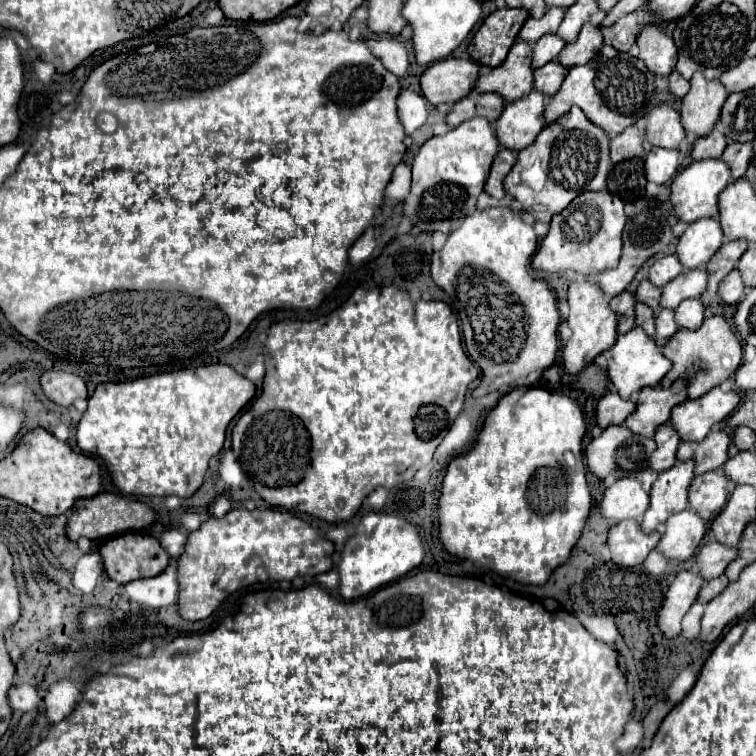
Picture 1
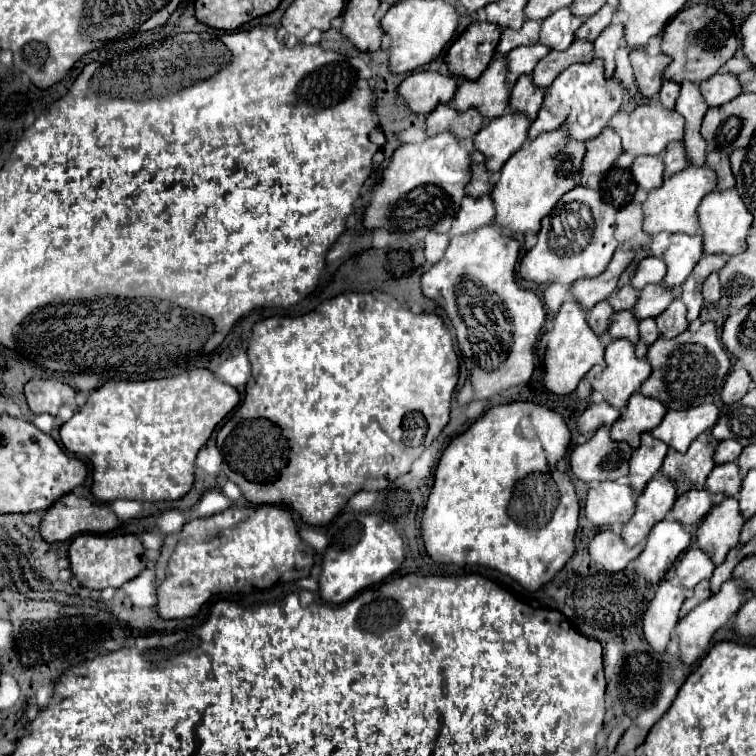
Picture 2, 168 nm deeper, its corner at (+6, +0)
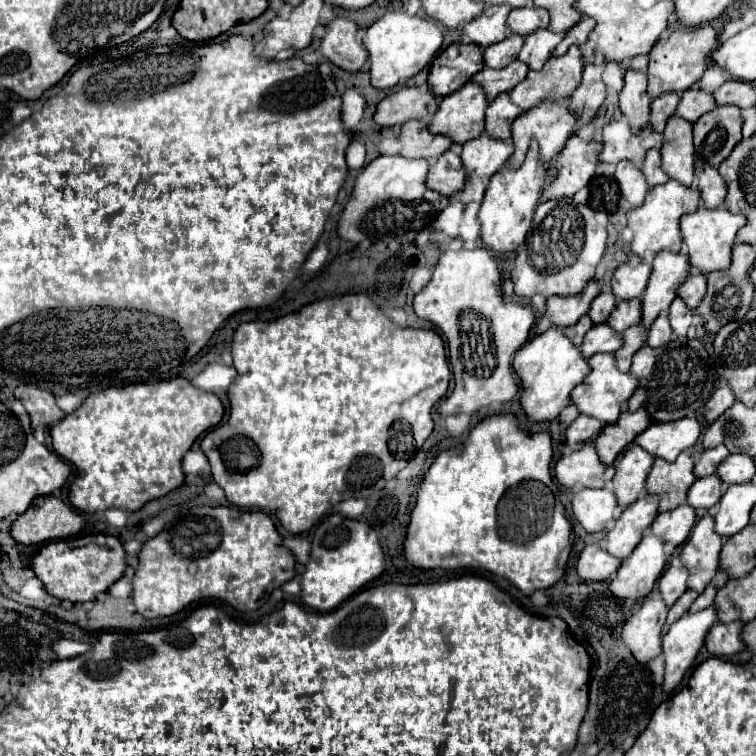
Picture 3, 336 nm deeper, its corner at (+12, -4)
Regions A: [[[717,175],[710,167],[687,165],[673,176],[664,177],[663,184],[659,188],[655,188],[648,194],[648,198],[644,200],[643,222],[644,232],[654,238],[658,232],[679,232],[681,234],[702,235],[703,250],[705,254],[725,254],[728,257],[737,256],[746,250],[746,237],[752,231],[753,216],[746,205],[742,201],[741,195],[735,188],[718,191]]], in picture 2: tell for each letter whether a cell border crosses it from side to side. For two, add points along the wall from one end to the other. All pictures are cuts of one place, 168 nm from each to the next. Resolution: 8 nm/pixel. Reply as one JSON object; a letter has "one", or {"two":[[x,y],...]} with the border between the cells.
{"A":{"two":[[715,189],[710,191],[697,207],[697,227],[699,232]]}}

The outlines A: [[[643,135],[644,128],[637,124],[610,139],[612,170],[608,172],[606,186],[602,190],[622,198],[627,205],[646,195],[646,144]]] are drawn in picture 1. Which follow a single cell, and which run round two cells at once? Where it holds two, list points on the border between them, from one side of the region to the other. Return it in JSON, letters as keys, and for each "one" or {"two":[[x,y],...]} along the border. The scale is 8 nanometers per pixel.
{"A":{"two":[[643,158],[637,156],[612,162]]}}

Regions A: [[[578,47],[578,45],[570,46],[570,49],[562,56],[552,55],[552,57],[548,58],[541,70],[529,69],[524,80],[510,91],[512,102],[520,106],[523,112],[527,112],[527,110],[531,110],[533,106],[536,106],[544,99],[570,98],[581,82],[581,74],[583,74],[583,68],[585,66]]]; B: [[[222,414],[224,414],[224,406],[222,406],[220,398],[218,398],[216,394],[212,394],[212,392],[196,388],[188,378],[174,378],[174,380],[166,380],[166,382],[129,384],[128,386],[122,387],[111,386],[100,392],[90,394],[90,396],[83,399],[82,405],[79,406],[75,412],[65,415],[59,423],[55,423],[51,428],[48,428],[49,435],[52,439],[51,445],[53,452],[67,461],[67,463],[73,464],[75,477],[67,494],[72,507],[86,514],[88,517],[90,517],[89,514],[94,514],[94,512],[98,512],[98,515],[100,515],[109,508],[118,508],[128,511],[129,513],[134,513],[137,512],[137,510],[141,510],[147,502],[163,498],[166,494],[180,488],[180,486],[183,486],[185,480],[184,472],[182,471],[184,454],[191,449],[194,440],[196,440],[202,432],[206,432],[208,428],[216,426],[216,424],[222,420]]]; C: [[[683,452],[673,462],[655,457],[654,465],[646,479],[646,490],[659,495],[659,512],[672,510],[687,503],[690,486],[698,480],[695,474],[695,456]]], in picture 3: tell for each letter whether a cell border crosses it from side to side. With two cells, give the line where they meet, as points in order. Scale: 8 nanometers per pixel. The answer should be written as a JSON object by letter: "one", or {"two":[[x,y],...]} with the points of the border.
{"A":"one","B":"one","C":"one"}

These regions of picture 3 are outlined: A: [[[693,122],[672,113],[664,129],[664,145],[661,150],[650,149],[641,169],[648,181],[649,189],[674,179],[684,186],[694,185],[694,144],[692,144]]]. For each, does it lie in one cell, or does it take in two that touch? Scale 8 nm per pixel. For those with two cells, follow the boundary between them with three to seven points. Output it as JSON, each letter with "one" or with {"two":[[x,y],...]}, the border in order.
{"A":{"two":[[661,150],[661,166],[669,178]]}}

